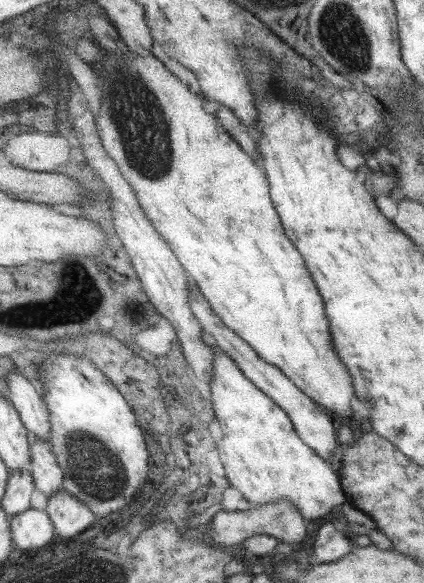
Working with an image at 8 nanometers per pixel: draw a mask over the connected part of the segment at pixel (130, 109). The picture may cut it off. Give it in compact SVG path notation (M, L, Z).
M131 50L131 54L133 54L131 58L125 58L123 70L119 70L119 68L115 70L113 66L103 66L103 64L97 68L97 72L113 70L113 72L107 72L109 82L101 82L101 88L105 90L105 104L103 104L101 118L98 120L99 132L102 134L103 143L111 153L111 157L113 160L117 160L121 172L131 182L135 194L138 194L139 202L145 208L145 212L153 219L159 232L164 234L167 242L173 246L176 254L179 255L185 268L189 271L193 283L199 287L225 326L236 332L249 346L252 346L257 355L265 362L279 368L324 411L342 416L349 421L353 417L351 400L356 396L355 385L352 384L352 374L348 372L348 368L342 363L342 360L339 360L339 354L335 352L335 347L331 346L331 330L329 330L329 320L327 320L327 312L323 306L323 298L319 296L319 290L317 290L311 274L307 272L303 255L299 254L295 245L288 239L280 216L275 211L275 206L271 202L268 176L264 168L255 162L254 157L247 153L226 130L219 129L219 125L216 124L219 121L217 117L205 112L203 97L193 94L191 85L185 81L181 82L181 79L173 74L174 71L165 66L165 62L161 62L161 59L154 54L151 54L151 58L143 58L141 53L135 54L133 50Z

